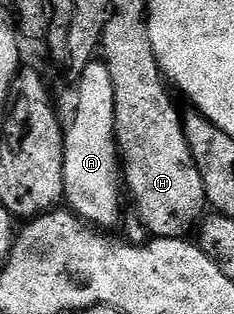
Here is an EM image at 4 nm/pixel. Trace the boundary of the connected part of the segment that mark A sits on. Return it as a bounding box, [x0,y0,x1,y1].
[64,63,122,230]

